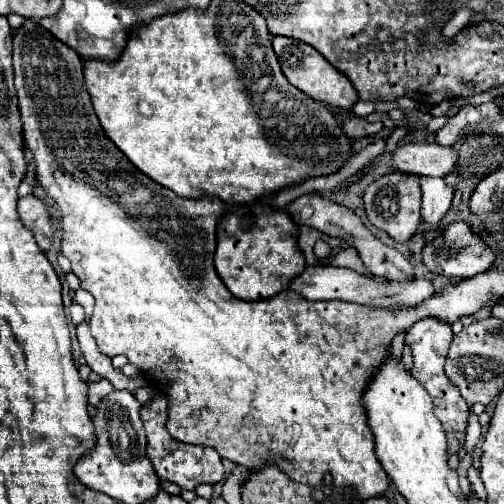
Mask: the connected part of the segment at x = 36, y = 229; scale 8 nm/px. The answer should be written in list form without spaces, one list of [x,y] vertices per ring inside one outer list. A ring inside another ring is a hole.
[[[24,196],[18,200],[18,212],[26,228],[34,232],[34,238],[38,246],[48,252],[50,248],[50,238],[54,238],[54,226],[50,220],[50,210],[48,206],[38,198],[38,196]]]

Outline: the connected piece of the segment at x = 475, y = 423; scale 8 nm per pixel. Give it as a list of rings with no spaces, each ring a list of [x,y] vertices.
[[[470,410],[470,414],[468,414],[468,427],[464,445],[467,454],[470,454],[479,443],[480,436],[481,425],[479,423],[478,416],[476,416],[476,414],[472,414],[472,410]]]

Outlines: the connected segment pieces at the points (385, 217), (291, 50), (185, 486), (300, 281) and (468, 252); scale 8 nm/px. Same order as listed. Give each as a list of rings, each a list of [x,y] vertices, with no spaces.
[[[396,172],[396,174],[378,178],[364,192],[364,210],[366,210],[368,220],[372,222],[372,226],[376,226],[378,230],[384,230],[398,244],[408,242],[416,234],[416,230],[422,222],[422,216],[420,216],[420,196],[422,194],[418,188],[418,180],[420,180],[420,176]]]
[[[274,36],[272,48],[276,52],[276,58],[280,62],[280,68],[286,76],[286,80],[292,86],[296,86],[298,90],[302,90],[304,94],[308,94],[310,98],[330,104],[330,106],[336,106],[336,108],[342,108],[342,110],[350,110],[358,102],[358,92],[350,84],[350,80],[346,76],[342,76],[342,72],[338,72],[328,60],[322,58],[320,52],[316,52],[308,44],[302,44],[298,40],[284,38],[284,36]]]
[[[154,394],[150,402],[146,402],[140,410],[140,418],[144,422],[146,438],[148,438],[148,458],[152,460],[156,474],[162,480],[178,484],[182,490],[196,490],[200,484],[216,484],[226,478],[222,458],[218,456],[216,450],[208,446],[192,446],[174,440],[168,430],[166,430],[166,412],[168,412],[168,398],[166,394]]]
[[[308,266],[290,286],[294,292],[308,300],[344,300],[344,302],[358,302],[366,306],[414,306],[422,304],[434,294],[434,284],[426,278],[414,278],[408,282],[396,280],[380,280],[364,276],[350,268],[336,268],[336,266]]]
[[[456,220],[452,222],[450,226],[446,226],[432,242],[428,242],[422,250],[422,258],[424,258],[424,264],[428,266],[430,272],[434,274],[442,274],[442,276],[448,276],[448,278],[472,278],[480,272],[486,272],[494,260],[496,260],[496,254],[492,252],[492,248],[488,248],[484,244],[484,240],[470,228],[468,222],[464,220]]]

